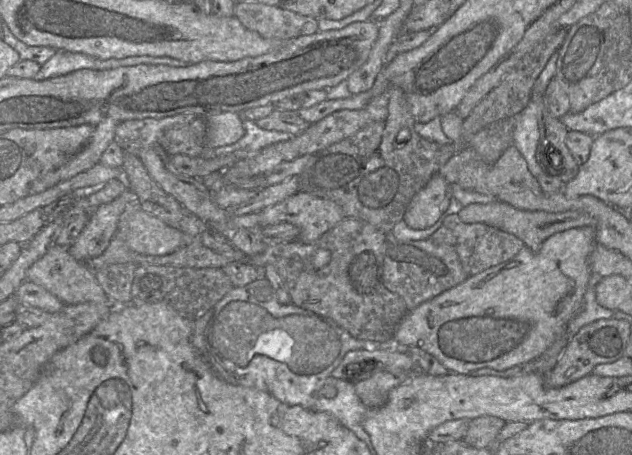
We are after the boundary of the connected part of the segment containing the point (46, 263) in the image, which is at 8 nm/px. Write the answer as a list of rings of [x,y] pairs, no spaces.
[[[56,243],[28,269],[27,279],[44,287],[65,305],[77,305],[87,302],[110,303],[113,305],[113,302],[98,283],[95,272],[85,263],[76,260],[70,254],[68,248]]]

